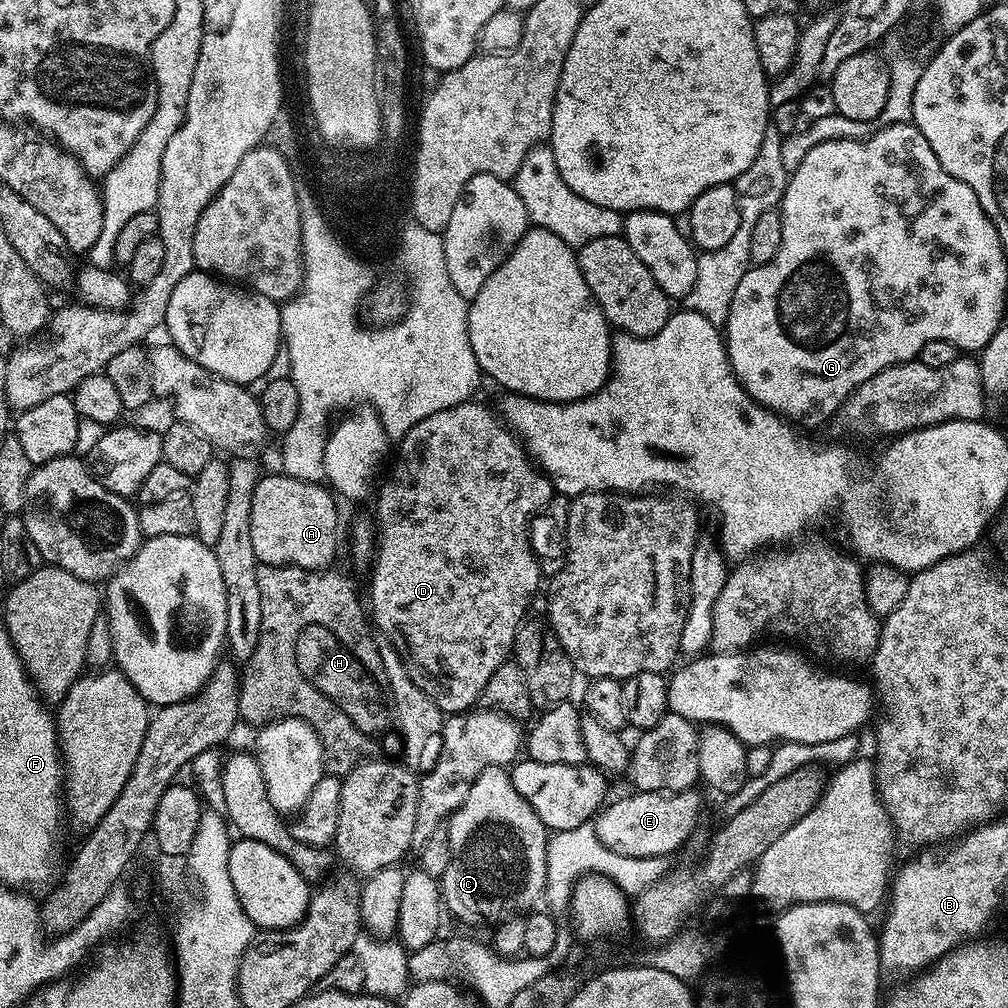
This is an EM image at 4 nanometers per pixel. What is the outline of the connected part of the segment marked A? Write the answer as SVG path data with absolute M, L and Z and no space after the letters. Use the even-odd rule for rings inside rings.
M277 474L277 476L261 475L260 481L254 486L254 502L250 502L250 539L254 542L254 554L257 561L262 564L273 564L274 566L298 566L306 570L324 570L329 567L328 564L336 556L336 502L332 488L323 483L315 484L309 480L299 480L293 476Z

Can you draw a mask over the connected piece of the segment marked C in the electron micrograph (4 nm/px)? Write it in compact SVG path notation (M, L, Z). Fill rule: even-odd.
M487 768L482 770L482 774L478 774L478 778L470 786L470 794L466 794L462 806L458 806L458 810L448 817L446 827L450 842L450 862L446 862L446 874L438 877L438 883L440 885L440 898L447 915L449 912L454 919L461 920L464 924L499 926L537 907L536 899L538 902L543 897L544 888L547 886L547 848L550 832L544 827L542 818L538 818L538 814L534 814L530 802L526 802L526 798L522 798L522 794L518 794L518 790L514 790L512 777L504 768Z

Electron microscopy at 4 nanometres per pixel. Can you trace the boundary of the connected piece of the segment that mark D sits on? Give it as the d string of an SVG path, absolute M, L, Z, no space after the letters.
M465 402L458 406L450 406L446 410L438 410L438 414L430 414L430 418L422 418L422 422L418 422L418 426L414 426L409 432L401 438L398 442L400 448L396 452L396 461L392 464L392 473L384 480L384 485L380 488L380 493L375 493L376 498L376 516L374 515L374 524L378 529L378 539L374 549L374 563L372 568L372 610L370 606L370 620L374 625L375 631L387 643L391 644L396 649L396 653L402 658L402 662L406 666L406 674L410 678L410 682L414 682L414 686L418 686L418 690L422 690L422 694L430 694L432 701L441 708L446 714L455 714L458 712L469 711L473 707L472 704L481 699L484 695L484 687L486 682L490 682L490 674L494 674L494 670L498 670L498 666L502 666L505 660L509 659L512 652L512 644L516 640L516 629L520 627L522 621L525 619L524 607L528 604L528 596L532 596L536 592L536 587L539 586L540 580L542 581L542 573L538 562L532 553L532 547L528 541L528 523L532 521L532 515L539 510L542 506L546 506L546 502L554 494L554 489L547 476L543 471L534 463L531 456L528 455L523 443L518 439L515 432L504 423L503 419L495 411L492 412L484 404L476 404L477 402Z

